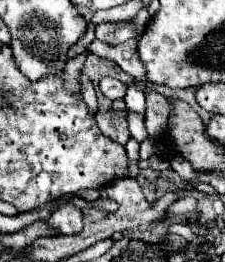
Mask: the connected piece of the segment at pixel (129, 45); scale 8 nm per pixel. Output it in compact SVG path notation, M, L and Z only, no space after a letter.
M130 38L118 46L110 46L110 44L104 44L100 40L94 40L89 45L88 51L115 62L126 73L134 76L136 82L146 82L146 68L138 58L136 38Z

